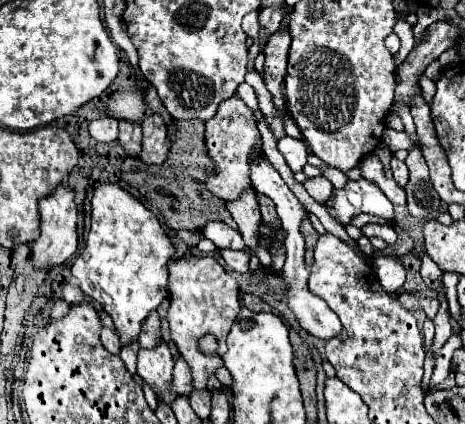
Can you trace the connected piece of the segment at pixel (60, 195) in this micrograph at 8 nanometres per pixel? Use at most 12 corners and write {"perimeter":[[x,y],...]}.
{"perimeter":[[74,193],[40,199],[34,269],[62,265],[78,245]]}

